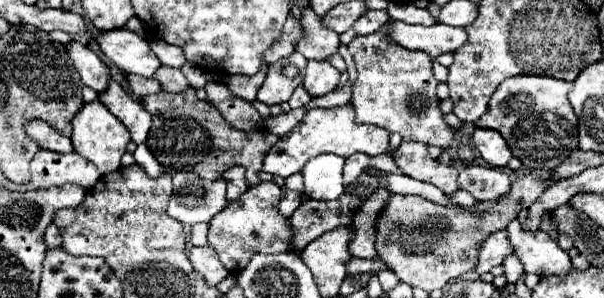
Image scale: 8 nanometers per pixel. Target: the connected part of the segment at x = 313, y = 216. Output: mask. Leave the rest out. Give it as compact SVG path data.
M344 193L334 201L304 201L292 215L292 249L302 251L310 241L320 235L334 231L338 227L348 227L356 209L360 209L364 199Z

